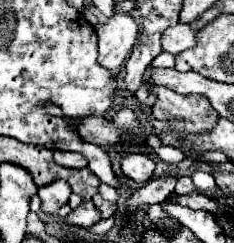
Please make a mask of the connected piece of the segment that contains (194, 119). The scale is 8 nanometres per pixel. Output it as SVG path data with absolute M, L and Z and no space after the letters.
M150 86L156 94L156 104L152 108L152 116L158 120L166 118L184 118L188 132L202 132L214 126L218 120L218 112L214 112L212 104L206 96L182 96L164 86Z

